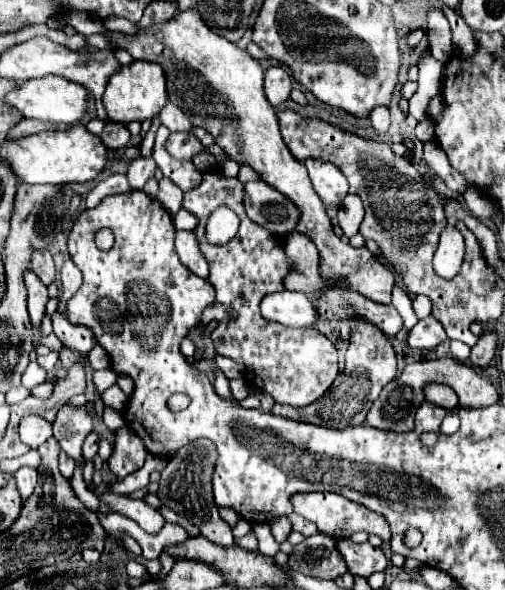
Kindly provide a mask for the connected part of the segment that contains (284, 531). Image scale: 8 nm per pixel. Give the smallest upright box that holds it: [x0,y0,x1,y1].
[271,518,293,544]

